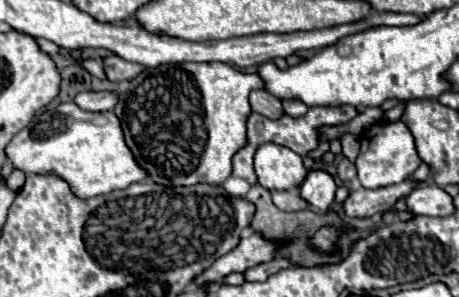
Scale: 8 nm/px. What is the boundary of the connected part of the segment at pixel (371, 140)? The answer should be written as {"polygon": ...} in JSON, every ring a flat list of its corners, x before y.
{"polygon":[[402,121,376,123,360,135,360,153,356,157,356,167,358,167,358,179,366,189,380,189,394,183,402,183,404,179,414,175,420,163,422,159,416,151,414,137,410,135,410,129]]}

